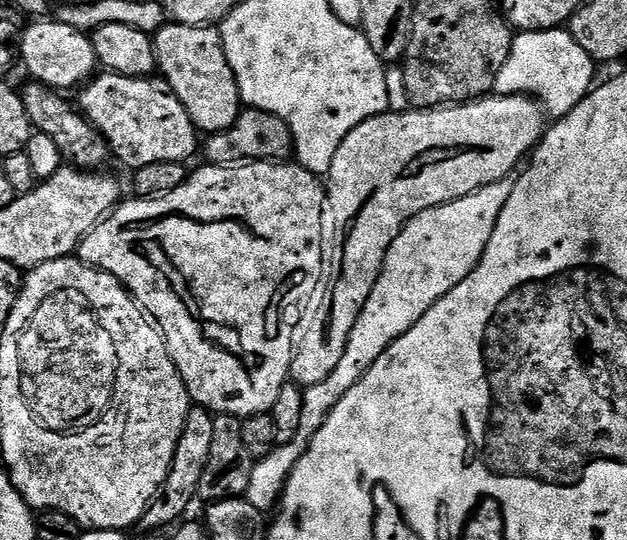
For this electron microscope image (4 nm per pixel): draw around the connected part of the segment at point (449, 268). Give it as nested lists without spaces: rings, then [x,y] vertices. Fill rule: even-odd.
[[[512,178],[490,182],[490,186],[482,186],[474,190],[474,194],[466,194],[466,198],[434,206],[404,225],[398,238],[394,238],[390,250],[386,250],[382,274],[378,274],[374,290],[370,290],[370,298],[366,298],[366,306],[362,306],[362,314],[358,314],[354,330],[350,330],[350,342],[346,342],[346,350],[338,366],[334,366],[334,374],[304,389],[302,422],[298,425],[298,434],[294,434],[290,442],[280,444],[270,454],[259,457],[253,463],[250,499],[256,509],[268,514],[279,505],[294,466],[304,457],[308,444],[314,434],[322,430],[334,406],[346,398],[348,391],[371,370],[381,354],[395,340],[402,338],[402,334],[409,332],[418,318],[430,310],[430,306],[450,294],[450,290],[454,290],[462,278],[475,270],[486,250],[486,242],[490,242],[490,234],[494,234],[494,226],[498,226],[498,214],[502,214],[506,198],[514,194],[515,185],[515,179]]]

